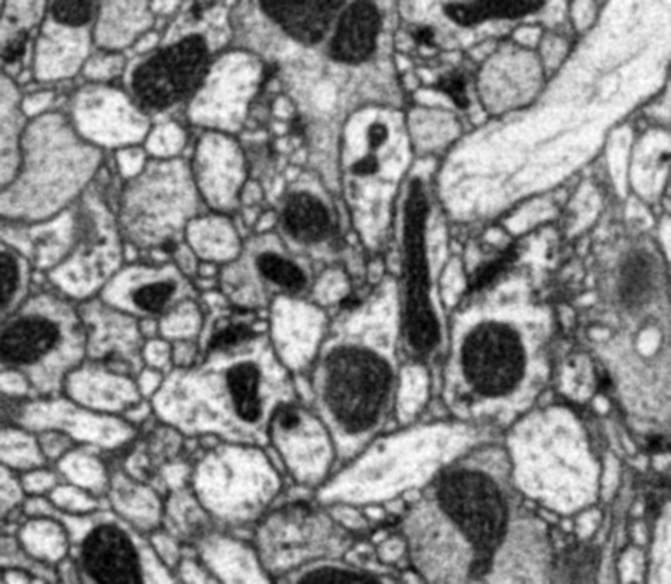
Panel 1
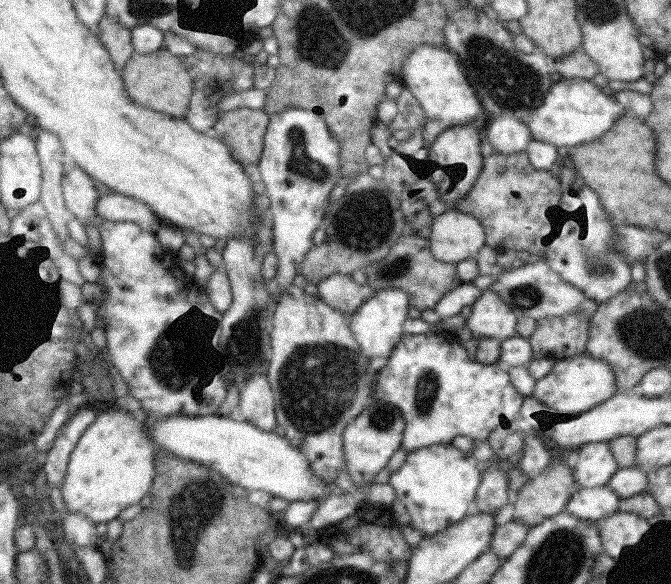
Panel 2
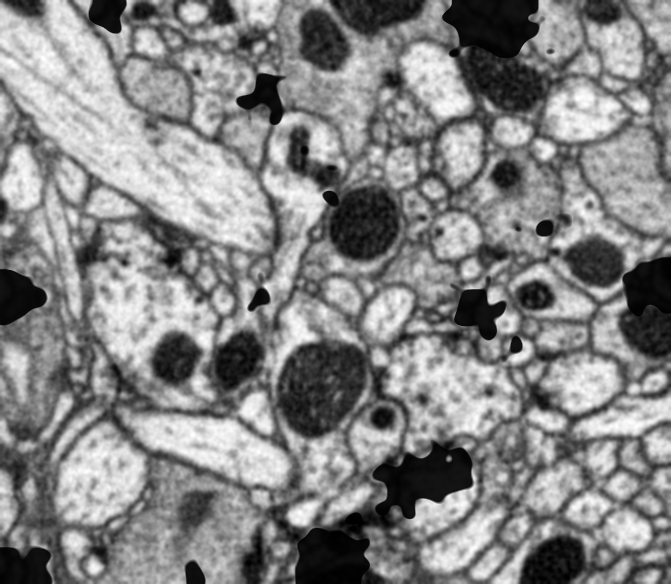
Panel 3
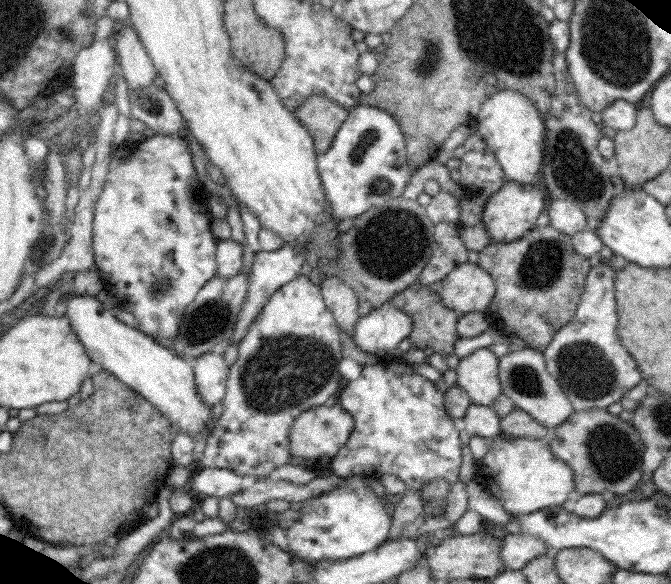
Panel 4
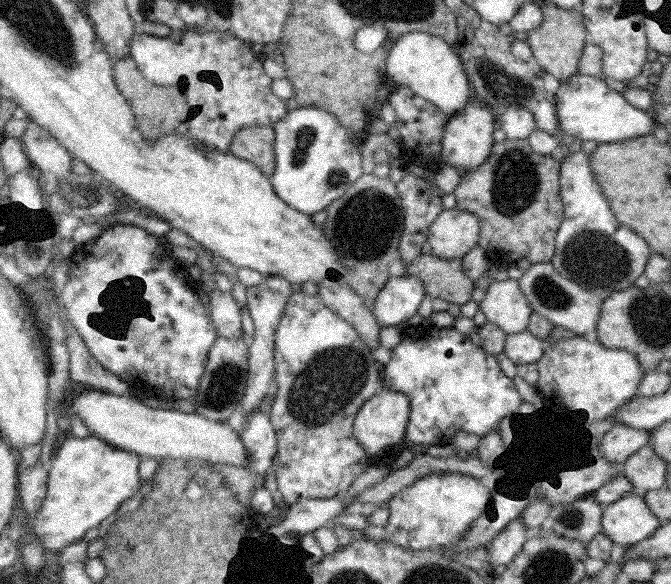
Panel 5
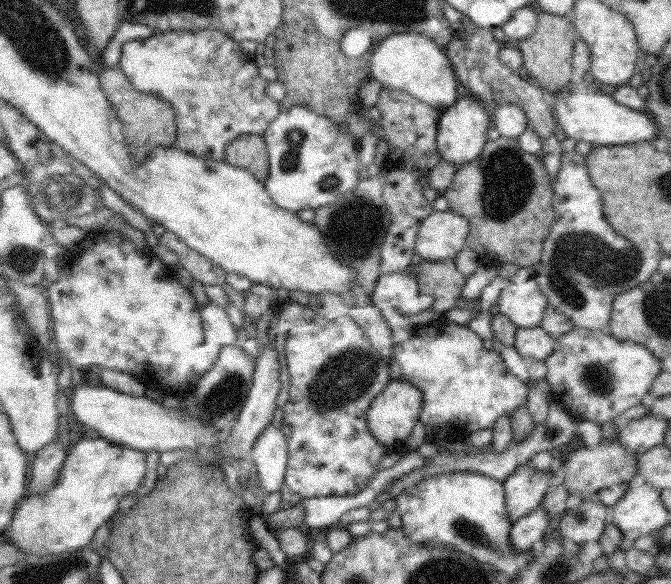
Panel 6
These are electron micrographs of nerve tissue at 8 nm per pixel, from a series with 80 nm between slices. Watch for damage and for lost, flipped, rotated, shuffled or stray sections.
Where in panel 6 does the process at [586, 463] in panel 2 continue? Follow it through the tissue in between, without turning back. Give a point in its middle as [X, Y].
[638, 435]

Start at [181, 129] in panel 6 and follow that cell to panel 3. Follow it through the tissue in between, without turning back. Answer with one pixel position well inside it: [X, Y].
[223, 85]

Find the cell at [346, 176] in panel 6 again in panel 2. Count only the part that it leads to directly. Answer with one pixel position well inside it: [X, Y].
[300, 164]

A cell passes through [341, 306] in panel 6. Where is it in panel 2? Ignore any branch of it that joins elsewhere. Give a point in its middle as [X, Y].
[340, 292]

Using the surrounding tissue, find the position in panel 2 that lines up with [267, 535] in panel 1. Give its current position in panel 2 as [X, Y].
[403, 535]

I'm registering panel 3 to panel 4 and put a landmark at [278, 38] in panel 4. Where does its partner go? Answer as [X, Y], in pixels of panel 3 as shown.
[178, 85]

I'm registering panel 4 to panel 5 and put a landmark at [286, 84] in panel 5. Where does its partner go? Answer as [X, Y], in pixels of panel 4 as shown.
[376, 82]

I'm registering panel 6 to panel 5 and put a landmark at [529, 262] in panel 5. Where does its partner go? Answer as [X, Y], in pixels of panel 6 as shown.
[519, 265]

